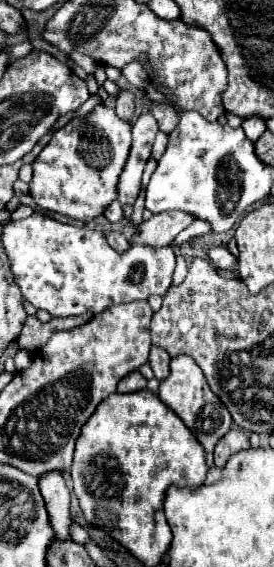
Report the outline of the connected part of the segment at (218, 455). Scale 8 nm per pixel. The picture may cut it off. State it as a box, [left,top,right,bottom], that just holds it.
[215,429,249,467]

